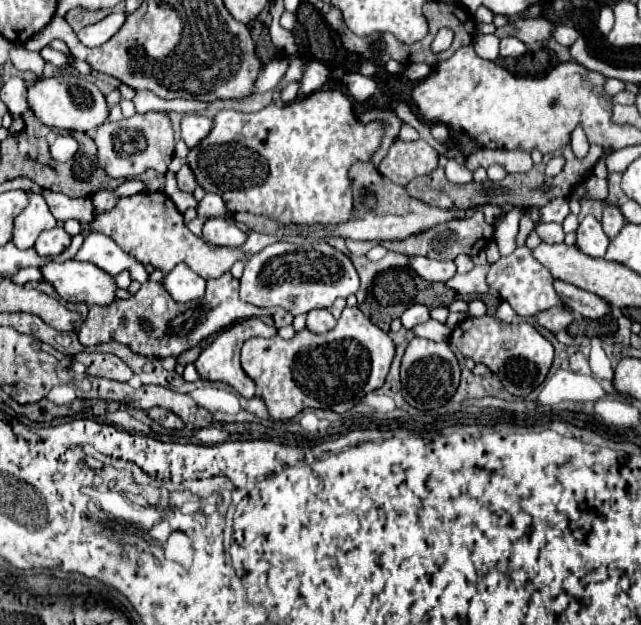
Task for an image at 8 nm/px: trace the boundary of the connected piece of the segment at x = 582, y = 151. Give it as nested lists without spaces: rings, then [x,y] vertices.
[[[576,128],[572,134],[572,150],[578,158],[584,158],[588,154],[588,140],[586,140],[582,128]]]

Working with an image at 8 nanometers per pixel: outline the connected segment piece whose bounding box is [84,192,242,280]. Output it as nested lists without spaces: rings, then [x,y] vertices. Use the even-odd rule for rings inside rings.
[[[162,192],[118,198],[112,210],[106,210],[102,214],[94,212],[92,222],[88,222],[84,228],[88,232],[102,232],[110,236],[126,254],[130,254],[144,266],[152,264],[162,272],[170,272],[176,264],[184,262],[206,280],[212,280],[212,278],[220,278],[224,272],[232,268],[236,260],[242,258],[242,252],[238,248],[216,248],[204,242],[202,238],[194,236],[184,226],[182,214],[176,210],[174,202]]]

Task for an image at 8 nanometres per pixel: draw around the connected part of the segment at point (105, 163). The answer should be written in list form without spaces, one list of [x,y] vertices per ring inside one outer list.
[[[146,112],[118,122],[104,122],[96,130],[94,142],[98,146],[98,164],[112,178],[136,178],[148,168],[166,174],[174,156],[174,128],[164,112]]]

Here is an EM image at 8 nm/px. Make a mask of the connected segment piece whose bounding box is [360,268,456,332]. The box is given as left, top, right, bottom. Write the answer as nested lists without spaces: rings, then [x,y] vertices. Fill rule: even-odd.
[[[392,268],[374,278],[374,284],[368,292],[368,300],[360,308],[374,324],[378,324],[382,330],[388,332],[390,322],[394,318],[400,318],[414,304],[424,304],[424,306],[436,308],[436,306],[448,306],[454,300],[456,300],[456,292],[452,292],[446,284],[442,284],[442,282],[430,284],[430,282],[422,280],[420,276],[416,276],[416,272],[412,272],[412,268]]]

